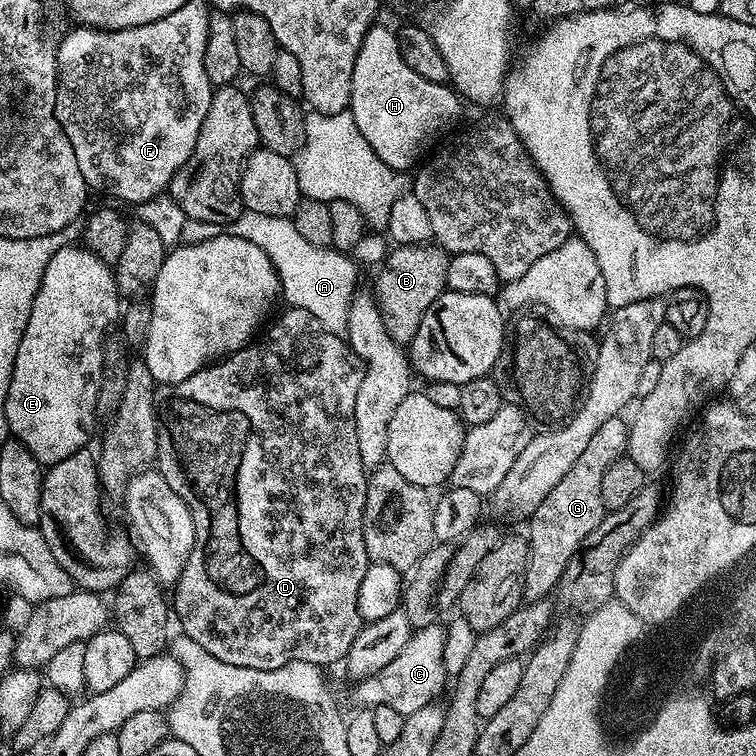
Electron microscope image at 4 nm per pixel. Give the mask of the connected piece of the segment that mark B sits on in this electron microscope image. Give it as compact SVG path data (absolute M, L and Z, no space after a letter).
M402 244L393 247L379 265L374 299L386 326L386 334L401 346L411 345L418 326L430 306L446 290L448 256L439 246Z

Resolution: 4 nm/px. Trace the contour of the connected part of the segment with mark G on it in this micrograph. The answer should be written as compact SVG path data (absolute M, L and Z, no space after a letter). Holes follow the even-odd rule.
M623 415L602 422L601 428L590 438L586 450L578 457L578 462L570 466L570 471L542 498L542 506L534 510L527 521L528 565L524 579L524 600L547 600L560 587L560 579L574 554L582 546L587 536L599 526L606 511L602 504L601 483L606 470L615 460L628 451L629 421ZM552 592L552 593L551 593Z

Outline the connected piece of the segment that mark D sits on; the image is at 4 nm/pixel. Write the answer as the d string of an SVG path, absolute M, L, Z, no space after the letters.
M291 306L285 307L285 309L285 312L277 318L276 325L269 330L268 337L265 340L257 339L248 347L240 348L238 351L209 364L206 368L199 368L197 372L190 374L190 378L186 378L182 382L162 384L156 389L156 433L158 434L158 446L160 447L156 451L158 471L164 475L166 482L170 482L170 490L174 490L174 494L178 494L178 498L182 498L182 502L186 502L186 506L190 510L190 518L194 518L194 546L190 550L190 558L186 562L182 574L175 582L174 591L176 593L173 596L171 593L170 596L170 604L174 609L175 619L176 616L180 619L179 631L190 637L194 642L198 642L198 646L202 646L202 650L206 650L206 654L214 654L214 658L218 658L218 662L226 662L230 666L242 666L250 670L278 670L292 660L310 662L321 666L336 664L339 660L341 663L347 657L350 646L354 646L354 638L358 638L362 627L362 621L358 614L358 586L362 586L362 577L365 576L370 563L366 554L366 542L362 538L362 522L364 521L369 473L364 467L362 454L358 450L358 430L354 426L354 402L358 402L358 390L362 386L362 378L364 377L364 363L356 357L356 353L348 345L345 337L326 330L312 314L304 309Z

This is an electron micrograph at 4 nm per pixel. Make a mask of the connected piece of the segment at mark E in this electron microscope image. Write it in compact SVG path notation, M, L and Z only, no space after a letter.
M69 246L58 250L58 254L54 254L54 258L50 258L50 262L46 266L46 270L42 274L42 282L38 294L34 298L34 306L30 310L30 322L26 326L26 330L22 334L22 342L18 346L18 358L14 358L14 370L10 378L10 390L6 398L6 422L8 423L8 431L15 439L24 443L26 450L30 450L30 454L34 454L36 461L42 466L51 466L62 462L62 458L70 458L70 454L81 451L85 447L84 444L88 440L88 431L92 428L92 423L98 420L96 411L96 399L100 393L100 375L103 366L103 350L106 337L109 335L108 327L115 325L122 316L122 297L116 288L116 277L113 269L104 261L99 260L96 255L89 252L83 246Z

